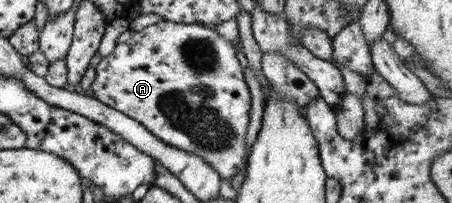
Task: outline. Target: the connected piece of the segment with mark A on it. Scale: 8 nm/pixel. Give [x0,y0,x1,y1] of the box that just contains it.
[89,21,250,181]

